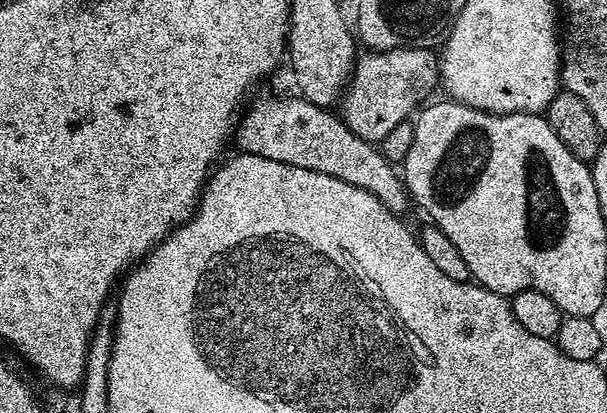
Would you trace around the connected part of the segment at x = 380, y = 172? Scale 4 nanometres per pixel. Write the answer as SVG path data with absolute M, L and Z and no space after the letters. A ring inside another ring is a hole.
M260 97L243 110L234 130L239 152L262 155L290 167L306 167L322 175L334 175L374 194L390 212L400 215L410 205L410 194L404 188L401 174L393 162L380 153L373 142L362 139L328 109L319 109L304 97Z

